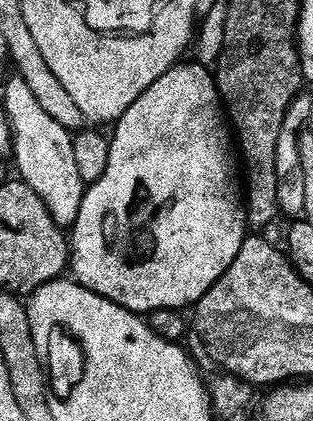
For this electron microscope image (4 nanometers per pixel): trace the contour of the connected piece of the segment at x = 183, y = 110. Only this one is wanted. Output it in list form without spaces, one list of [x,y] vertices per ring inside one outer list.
[[[179,64],[172,67],[128,112],[123,118],[118,119],[113,127],[114,134],[110,138],[110,156],[108,172],[98,182],[89,183],[86,195],[82,201],[81,214],[72,227],[72,274],[83,286],[134,314],[149,316],[157,310],[181,310],[186,306],[197,307],[200,299],[228,272],[230,266],[240,256],[242,246],[248,237],[248,210],[244,205],[244,182],[240,177],[240,162],[236,157],[236,142],[232,137],[232,127],[224,109],[221,94],[215,75],[201,64],[186,66]]]

